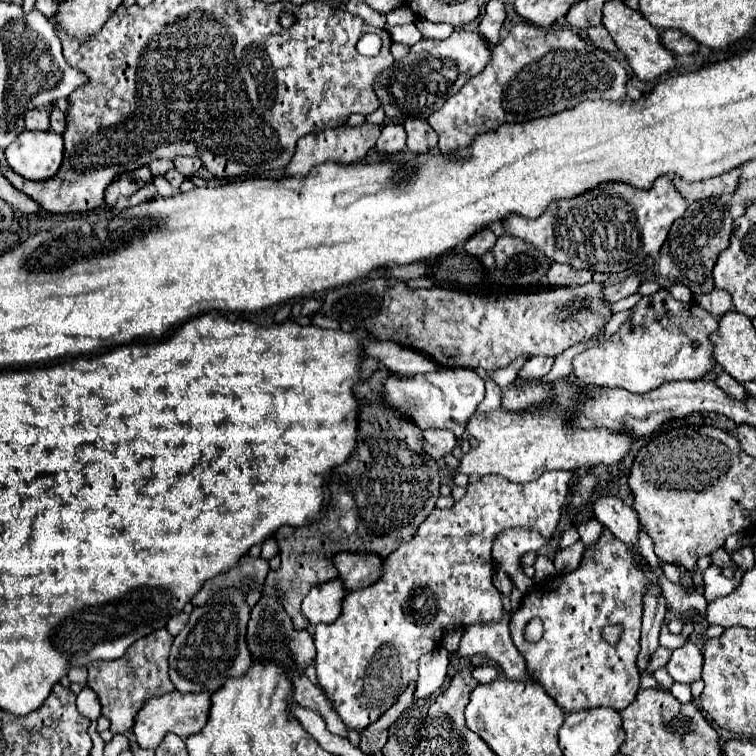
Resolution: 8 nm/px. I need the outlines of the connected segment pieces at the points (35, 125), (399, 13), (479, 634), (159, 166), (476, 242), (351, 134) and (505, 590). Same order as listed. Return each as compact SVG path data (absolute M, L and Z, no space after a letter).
M41 108L41 110L31 110L25 116L25 126L29 130L49 130L49 116L51 116L51 108Z
M401 6L401 8L395 8L393 12L387 14L387 24L389 26L399 26L399 24L411 24L415 22L415 14L411 12L409 6Z
M503 610L503 616L501 620L497 620L497 624L473 624L473 628L465 630L461 638L461 646L455 654L457 656L483 654L495 660L507 678L531 680L531 676L525 670L525 660L521 658L521 654L511 642L509 618L511 612Z
M159 159L152 161L149 167L153 176L158 176L165 175L165 173L172 169L174 166L173 162L170 160Z
M485 228L485 230L477 232L473 238L469 238L469 242L465 242L465 252L467 252L469 256L481 258L485 252L491 252L495 240L497 240L495 234L493 234L489 228Z
M361 124L361 126L337 126L337 128L327 128L325 132L317 132L317 134L307 134L297 142L297 150L293 160L289 162L285 176L307 176L309 170L315 164L327 162L327 160L335 160L335 162L357 162L361 158L365 158L365 154L375 146L377 138L381 134L381 126L377 124Z
M501 568L495 570L495 574L493 574L493 584L497 584L499 592L505 594L505 596L509 596L511 590L513 590L513 582L511 582L509 576L505 574L505 570L501 570Z

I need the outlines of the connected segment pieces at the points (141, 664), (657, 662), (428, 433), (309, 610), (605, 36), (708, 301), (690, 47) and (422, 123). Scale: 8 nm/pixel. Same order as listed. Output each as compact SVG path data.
M163 627L151 632L149 636L137 640L125 652L125 656L111 660L111 662L97 660L87 666L89 668L87 686L93 688L95 694L99 696L99 702L103 708L101 714L111 720L113 734L125 734L131 730L133 718L135 718L137 710L141 708L141 704L145 702L145 698L163 696L163 694L175 690L175 686L167 674L167 658L169 658L172 644L173 636L167 632L167 628Z
M659 646L659 648L655 650L655 654L653 654L653 658L651 658L651 664L647 666L647 674L651 674L651 672L655 672L657 668L665 666L665 664L669 662L669 656L671 656L671 654L673 654L673 652L671 652L669 648Z
M425 430L423 432L423 450L435 458L435 460L443 460L443 454L451 452L453 446L455 446L455 434L449 432L449 430Z
M335 578L325 584L313 586L311 592L305 596L301 608L311 624L333 622L341 614L343 598L345 598L345 586L341 578Z
M593 26L587 28L587 36L591 40L591 44L595 48L601 48L605 52L611 52L611 56L617 56L617 46L613 44L613 40L609 38L609 32L605 30L605 26Z
M713 288L709 294L703 294L703 296L695 296L695 302L699 306L703 306L705 310L709 310L713 316L723 316L725 312L731 310L731 296L725 292L725 290L717 290Z
M663 30L659 36L661 36L663 46L667 50L671 50L673 54L693 54L699 48L699 44L695 40L691 40L689 36L685 36L679 30Z
M409 118L403 126L407 130L407 148L411 152L423 154L423 152L431 152L437 148L437 134L429 126L427 120Z

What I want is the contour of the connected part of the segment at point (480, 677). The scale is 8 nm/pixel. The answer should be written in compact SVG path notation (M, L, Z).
M481 666L481 668L477 668L477 670L473 670L473 674L471 674L477 682L483 682L483 684L487 684L487 682L493 682L499 674L497 674L497 670L493 668L493 666Z

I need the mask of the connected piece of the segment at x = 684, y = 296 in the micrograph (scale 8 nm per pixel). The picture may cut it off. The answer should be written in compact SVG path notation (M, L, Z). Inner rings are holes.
M675 284L675 286L671 286L669 292L673 294L673 298L677 298L677 300L681 300L681 302L685 302L685 304L689 304L689 302L693 300L693 294L691 294L683 284Z

